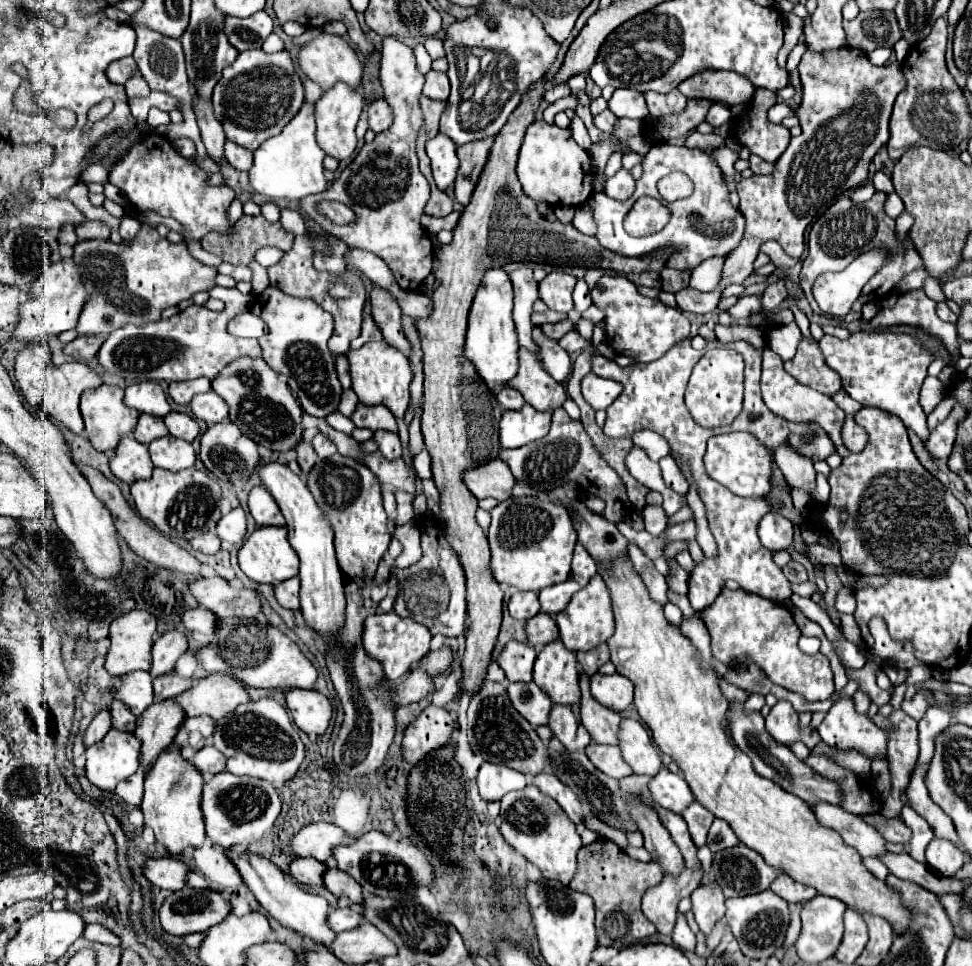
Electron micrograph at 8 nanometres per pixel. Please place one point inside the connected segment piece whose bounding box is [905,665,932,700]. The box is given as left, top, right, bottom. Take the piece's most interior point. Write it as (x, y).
(917, 674)

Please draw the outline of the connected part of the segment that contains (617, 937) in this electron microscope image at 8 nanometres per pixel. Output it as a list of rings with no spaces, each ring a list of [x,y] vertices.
[[[598,839],[578,851],[578,871],[568,887],[582,891],[594,899],[598,943],[604,947],[612,945],[616,949],[624,949],[656,933],[656,927],[644,917],[640,909],[640,901],[646,889],[660,883],[662,877],[664,871],[658,863],[636,861],[628,857],[610,839]]]

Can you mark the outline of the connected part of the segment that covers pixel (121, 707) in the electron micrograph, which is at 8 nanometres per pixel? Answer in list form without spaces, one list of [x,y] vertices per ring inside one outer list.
[[[118,699],[112,701],[110,713],[112,713],[112,725],[116,729],[124,729],[124,731],[134,731],[136,729],[136,715],[128,709],[126,703],[120,703]]]

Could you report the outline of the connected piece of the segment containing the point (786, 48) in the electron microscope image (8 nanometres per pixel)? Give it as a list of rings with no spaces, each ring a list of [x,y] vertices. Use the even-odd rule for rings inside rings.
[[[786,13],[786,25],[784,25],[784,45],[780,49],[780,53],[777,56],[777,63],[780,67],[786,67],[786,57],[788,53],[796,47],[798,43],[798,33],[802,29],[802,19],[792,15],[792,13]]]

